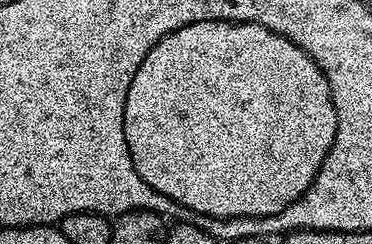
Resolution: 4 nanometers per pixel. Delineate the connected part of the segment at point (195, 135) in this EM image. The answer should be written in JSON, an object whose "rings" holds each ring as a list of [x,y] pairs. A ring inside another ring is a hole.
{"rings":[[[227,19],[211,21],[195,21],[191,25],[183,25],[175,29],[167,37],[160,39],[143,57],[135,77],[131,81],[131,89],[127,89],[127,101],[123,113],[123,129],[127,149],[131,153],[131,161],[151,185],[163,197],[171,197],[179,205],[191,209],[194,215],[210,215],[216,219],[238,219],[239,217],[271,217],[275,213],[283,213],[287,205],[291,205],[299,197],[305,195],[319,173],[337,132],[335,105],[331,97],[331,85],[319,65],[295,41],[275,33],[258,23],[231,23]]]}

